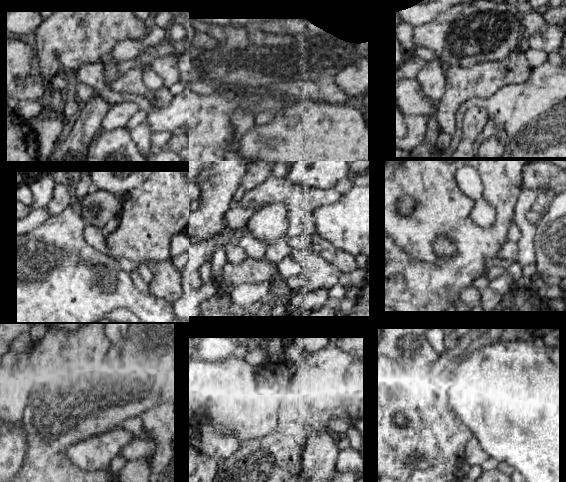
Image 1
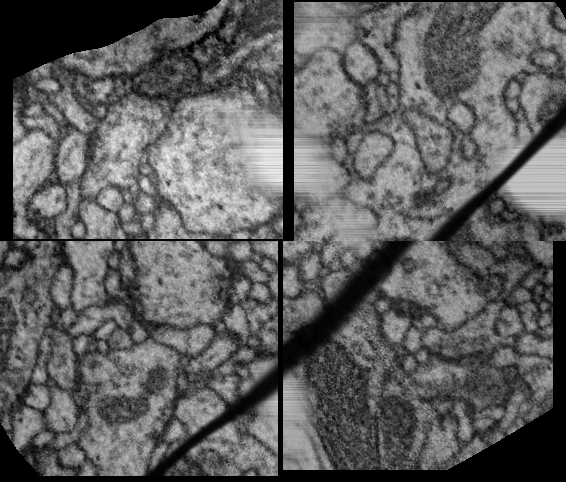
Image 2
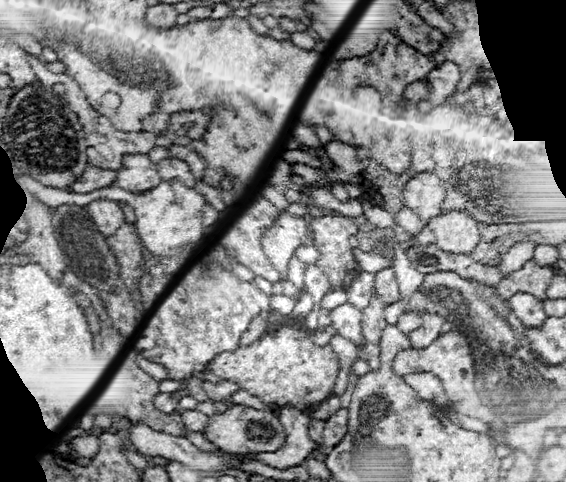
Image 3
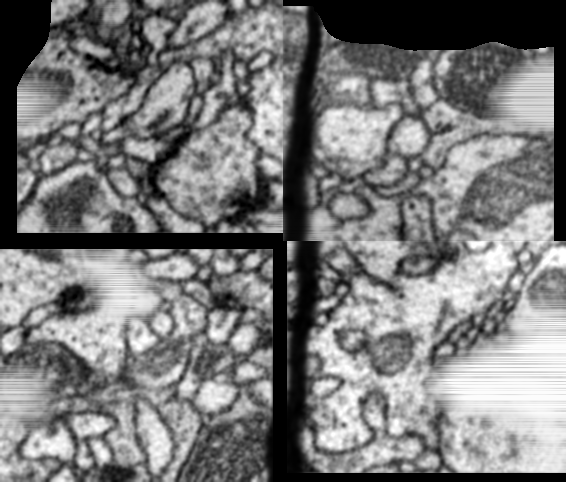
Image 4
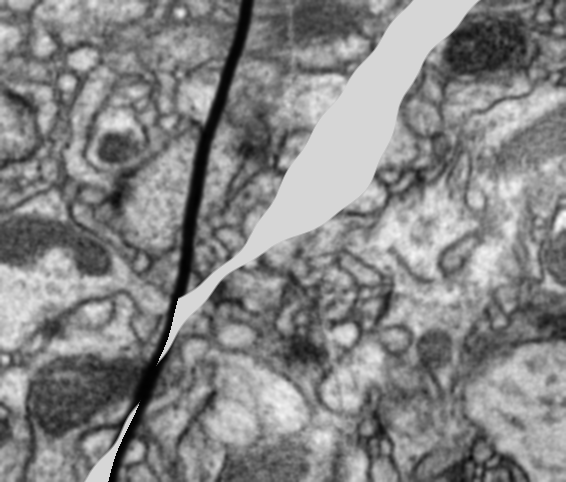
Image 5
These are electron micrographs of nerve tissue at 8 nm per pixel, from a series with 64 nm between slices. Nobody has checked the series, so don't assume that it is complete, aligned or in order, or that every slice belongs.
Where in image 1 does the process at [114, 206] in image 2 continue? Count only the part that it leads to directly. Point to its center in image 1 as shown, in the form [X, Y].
[120, 115]

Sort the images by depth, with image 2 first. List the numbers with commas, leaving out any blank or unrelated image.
2, 4, 3, 5, 1

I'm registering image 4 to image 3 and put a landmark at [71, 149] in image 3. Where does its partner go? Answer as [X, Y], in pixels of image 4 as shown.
[458, 93]

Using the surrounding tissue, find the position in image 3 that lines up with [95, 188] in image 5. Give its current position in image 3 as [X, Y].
[306, 431]

